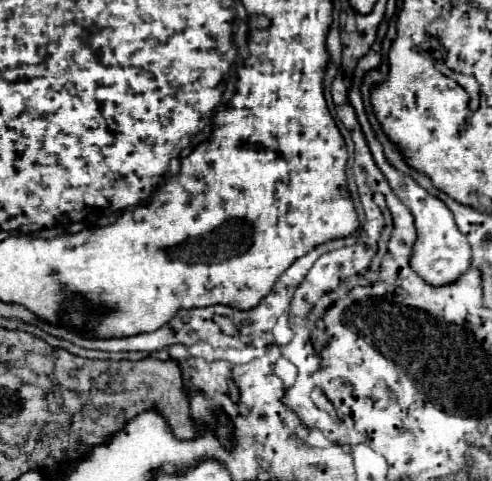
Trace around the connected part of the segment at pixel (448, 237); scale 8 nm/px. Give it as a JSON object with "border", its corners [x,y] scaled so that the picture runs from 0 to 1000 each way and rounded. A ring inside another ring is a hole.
{"border":[[[789,42],[776,46],[772,62],[768,62],[768,79],[764,79],[764,91],[756,96],[756,108],[740,121],[728,125],[728,137],[720,146],[720,158],[715,158],[715,175],[711,175],[711,187],[707,187],[707,208],[711,216],[720,220],[724,229],[724,245],[736,262],[736,274],[740,274],[740,287],[744,287],[744,299],[756,316],[756,328],[764,337],[764,345],[776,353],[776,362],[785,366],[785,374],[793,378],[801,403],[829,428],[829,437],[837,441],[841,449],[841,470],[846,470],[846,503],[837,511],[837,532],[833,532],[833,557],[874,595],[907,595],[907,590],[923,590],[951,557],[955,557],[955,507],[947,499],[947,491],[923,470],[923,449],[915,445],[915,437],[907,432],[902,420],[894,420],[890,412],[874,407],[858,387],[850,387],[837,370],[821,366],[817,358],[809,358],[805,349],[797,349],[785,328],[780,328],[780,316],[776,316],[776,304],[772,295],[764,291],[756,266],[752,266],[752,254],[744,245],[744,233],[740,233],[740,216],[736,216],[736,200],[732,200],[732,162],[740,158],[740,150],[764,141],[772,133],[772,91],[776,91],[776,79],[780,79],[780,67],[785,67],[785,54],[789,54]]]}

